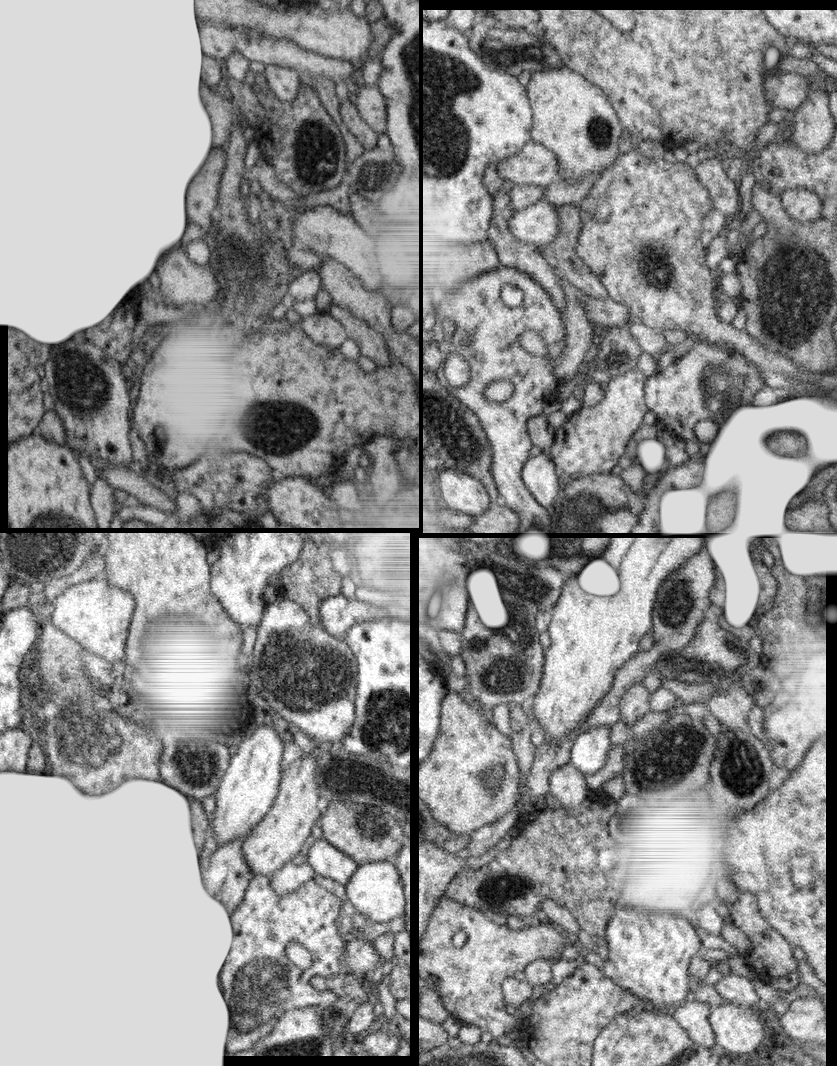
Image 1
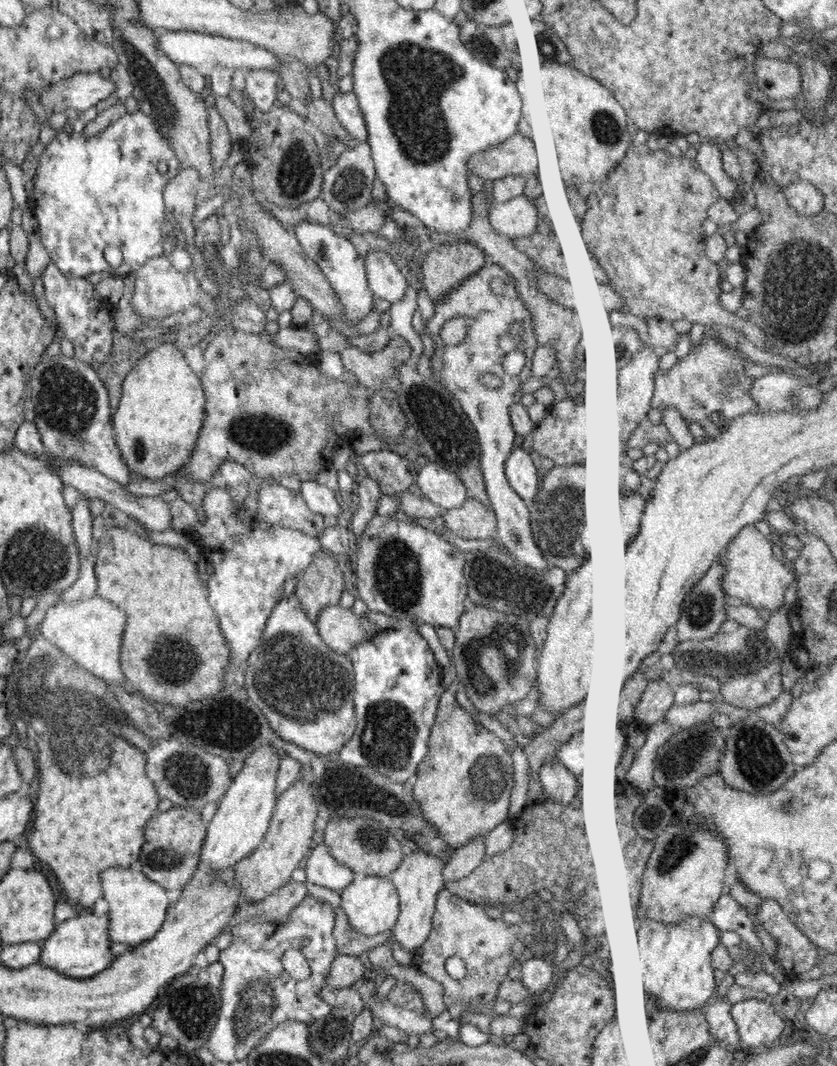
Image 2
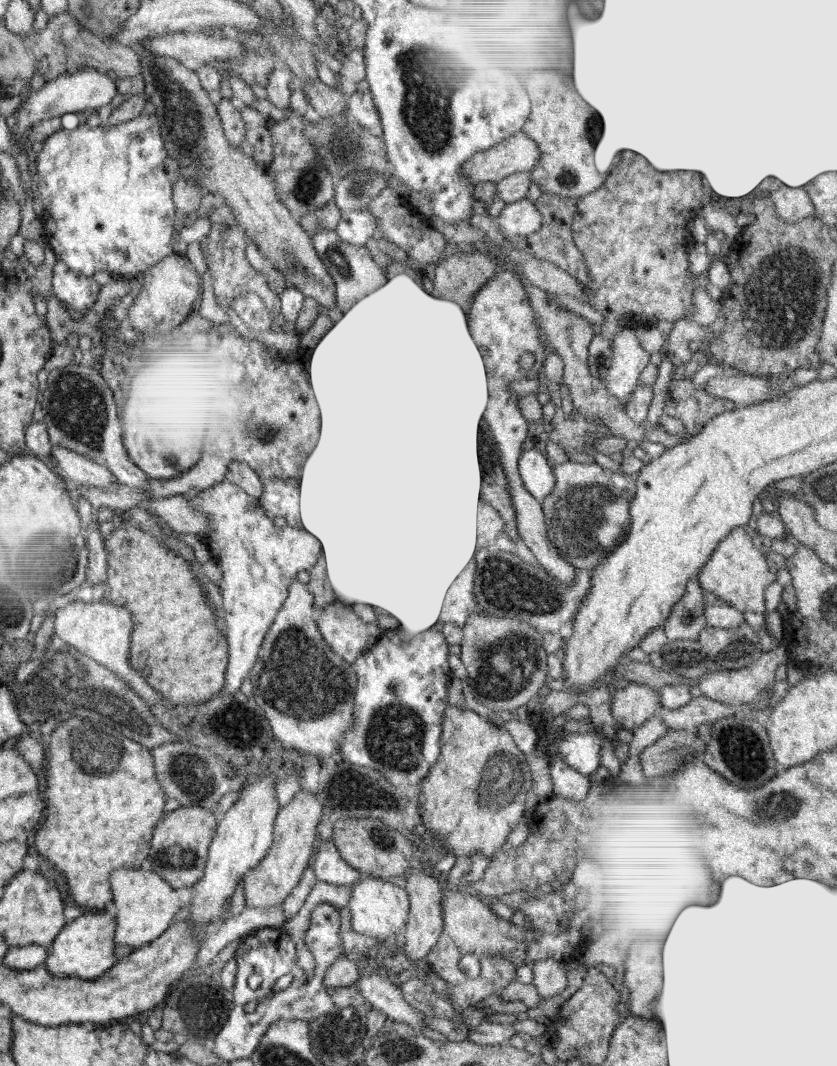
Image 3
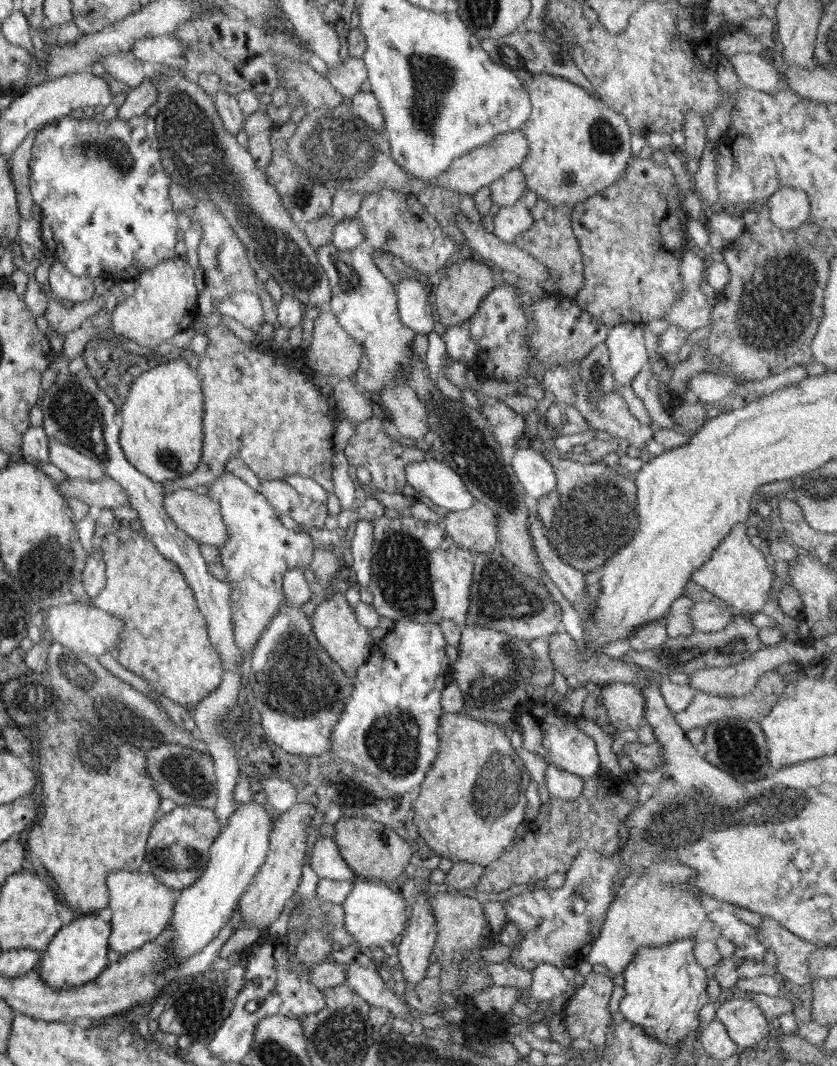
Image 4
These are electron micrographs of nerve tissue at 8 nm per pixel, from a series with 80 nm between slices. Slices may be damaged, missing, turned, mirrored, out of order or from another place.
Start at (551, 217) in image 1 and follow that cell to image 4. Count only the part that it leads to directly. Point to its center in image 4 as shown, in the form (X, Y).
(513, 220)

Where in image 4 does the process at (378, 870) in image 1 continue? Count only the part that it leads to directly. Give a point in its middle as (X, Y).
(376, 917)

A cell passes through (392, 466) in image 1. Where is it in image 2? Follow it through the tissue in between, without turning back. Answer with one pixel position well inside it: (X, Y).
(369, 491)

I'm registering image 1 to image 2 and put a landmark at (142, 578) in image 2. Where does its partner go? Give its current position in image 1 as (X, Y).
(145, 567)

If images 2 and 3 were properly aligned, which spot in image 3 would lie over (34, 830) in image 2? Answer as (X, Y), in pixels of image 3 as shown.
(48, 828)

